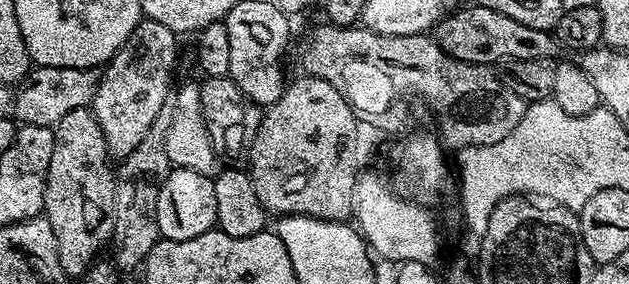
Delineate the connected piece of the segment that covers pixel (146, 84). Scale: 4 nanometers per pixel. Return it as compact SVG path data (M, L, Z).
M146 18L127 34L122 47L105 63L92 109L115 159L126 158L128 152L148 136L148 128L152 128L152 120L156 120L156 112L160 112L164 100L171 93L170 73L178 62L178 42L179 35L164 28L164 24L156 24L156 20Z

